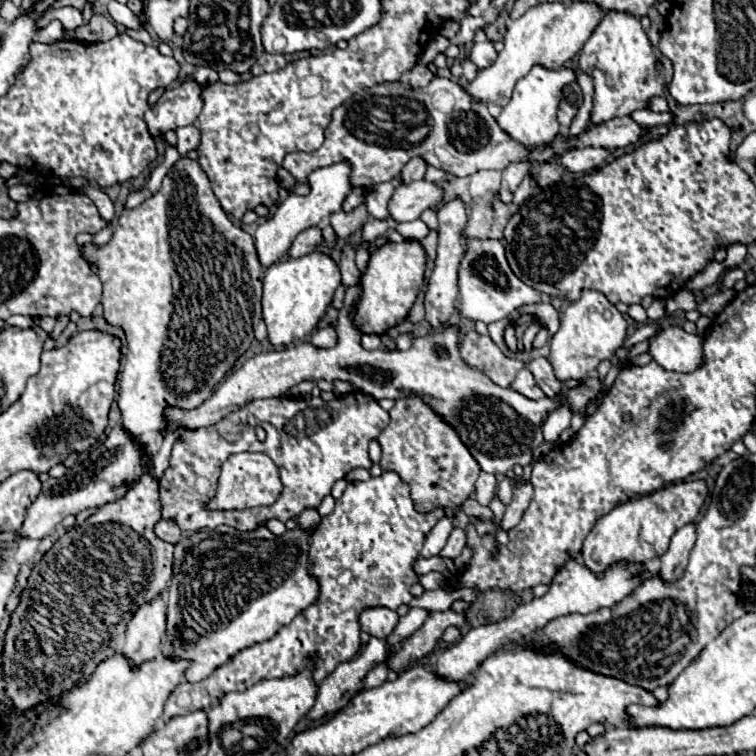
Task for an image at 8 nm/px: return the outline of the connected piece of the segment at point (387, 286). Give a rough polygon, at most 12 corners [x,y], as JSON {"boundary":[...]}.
{"boundary":[[425,250],[371,254],[355,306],[359,332],[403,322],[423,286]]}

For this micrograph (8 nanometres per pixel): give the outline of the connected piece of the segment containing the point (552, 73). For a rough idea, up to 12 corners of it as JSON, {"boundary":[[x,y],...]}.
{"boundary":[[533,68],[497,124],[527,150],[551,144],[569,68]]}

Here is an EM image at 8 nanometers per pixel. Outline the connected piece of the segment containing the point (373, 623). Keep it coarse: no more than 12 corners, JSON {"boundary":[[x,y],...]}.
{"boundary":[[375,606],[359,614],[361,630],[387,638],[399,616],[395,610]]}

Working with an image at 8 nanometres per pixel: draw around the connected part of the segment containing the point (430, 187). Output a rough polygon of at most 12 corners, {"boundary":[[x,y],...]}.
{"boundary":[[433,182],[399,186],[389,202],[395,222],[439,208],[445,190]]}

